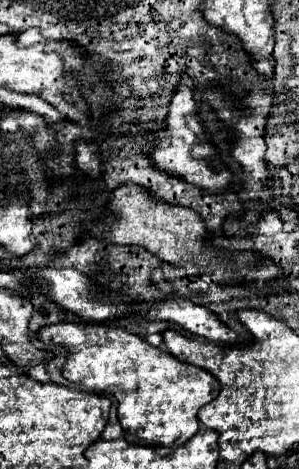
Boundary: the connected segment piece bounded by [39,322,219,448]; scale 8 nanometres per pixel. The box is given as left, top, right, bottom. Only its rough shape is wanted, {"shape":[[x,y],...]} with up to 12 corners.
{"shape":[[105,322],[39,330],[113,396],[129,444],[177,448],[219,380]]}

